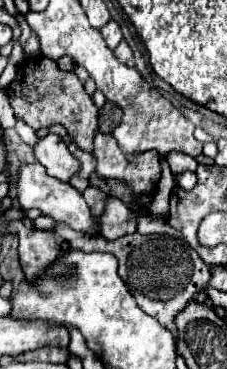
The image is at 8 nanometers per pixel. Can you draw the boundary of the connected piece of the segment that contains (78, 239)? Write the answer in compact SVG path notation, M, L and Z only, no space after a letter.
M56 224L54 228L56 236L62 236L72 248L78 248L82 252L110 252L118 258L118 274L120 278L126 282L128 290L132 292L132 296L136 298L138 306L154 316L162 326L166 326L177 339L177 328L174 323L175 316L184 310L186 302L190 302L190 298L200 290L200 284L204 280L202 286L208 284L206 278L210 278L210 266L204 264L200 260L200 256L186 246L186 242L182 242L182 238L178 236L170 236L170 234L154 234L154 236L142 236L138 232L116 238L116 240L106 240L104 236L90 236L90 234L82 234L72 230L70 226L62 226Z

